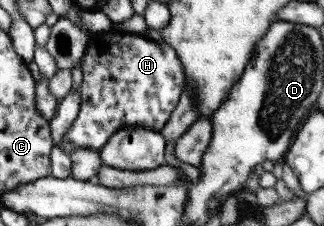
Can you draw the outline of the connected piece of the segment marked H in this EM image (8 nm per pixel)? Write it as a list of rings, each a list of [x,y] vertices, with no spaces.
[[[116,29],[98,33],[88,32],[86,46],[84,54],[78,60],[82,72],[78,113],[57,147],[62,149],[63,143],[71,143],[72,151],[77,148],[101,149],[107,143],[107,139],[124,126],[140,126],[159,131],[176,107],[183,91],[184,76],[175,51],[163,41],[159,44],[142,34],[131,34]]]

